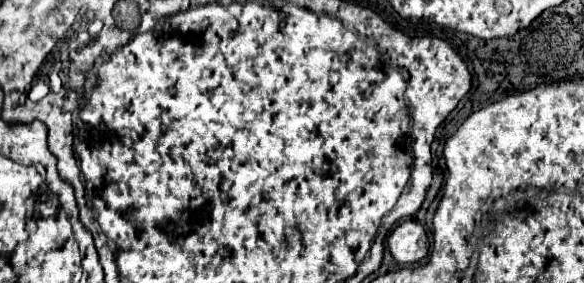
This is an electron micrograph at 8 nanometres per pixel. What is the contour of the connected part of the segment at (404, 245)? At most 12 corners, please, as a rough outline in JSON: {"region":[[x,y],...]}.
{"region":[[406,219],[390,233],[398,263],[416,263],[430,243],[422,225]]}

